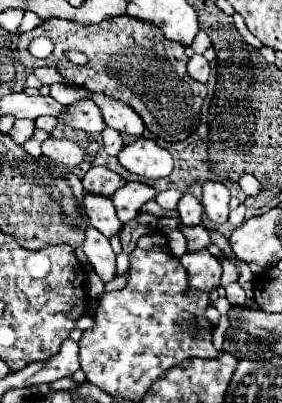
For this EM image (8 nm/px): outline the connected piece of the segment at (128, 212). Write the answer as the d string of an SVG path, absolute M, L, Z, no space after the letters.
M128 182L124 188L116 190L112 194L112 202L116 206L118 218L122 224L130 222L132 218L138 216L138 210L142 204L146 204L148 200L154 200L156 196L156 188L148 186L144 182Z

